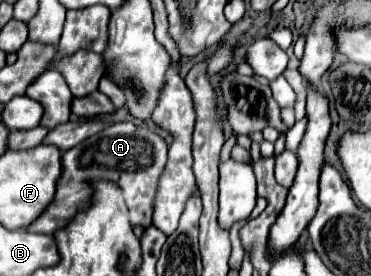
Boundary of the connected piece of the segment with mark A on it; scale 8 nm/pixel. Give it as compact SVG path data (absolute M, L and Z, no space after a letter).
M123 121L123 123L115 123L109 125L107 129L103 129L101 133L85 139L81 145L75 145L73 149L63 153L63 177L59 179L59 193L55 197L55 205L51 205L51 209L47 209L47 213L43 213L43 217L39 217L39 221L35 221L35 225L31 225L31 229L25 231L33 231L33 233L57 233L61 229L67 227L67 223L81 211L87 211L93 203L93 183L95 181L115 181L123 193L125 193L125 201L127 207L131 209L131 225L133 227L149 227L153 225L153 203L155 203L155 195L159 189L159 179L163 175L167 163L167 143L165 139L153 131L149 125L145 123L133 123L133 121Z

